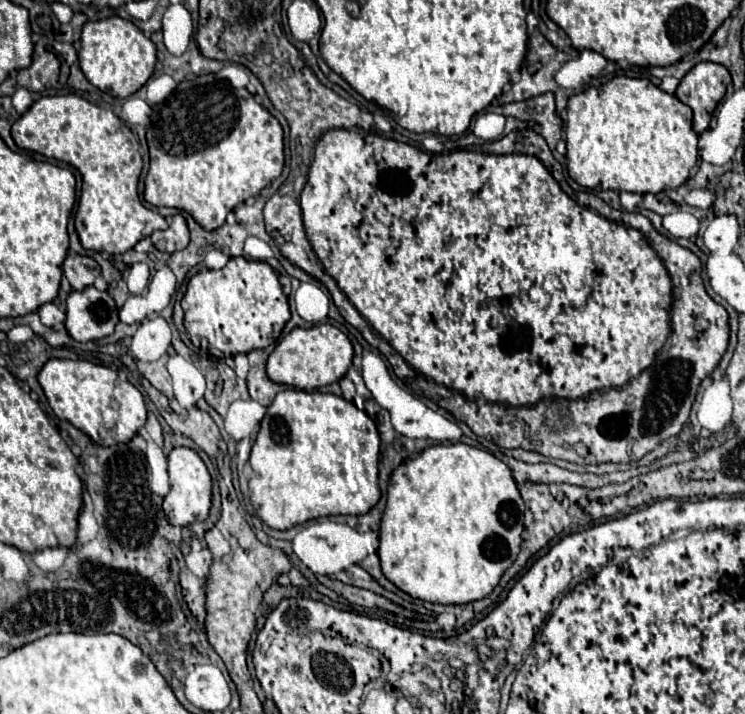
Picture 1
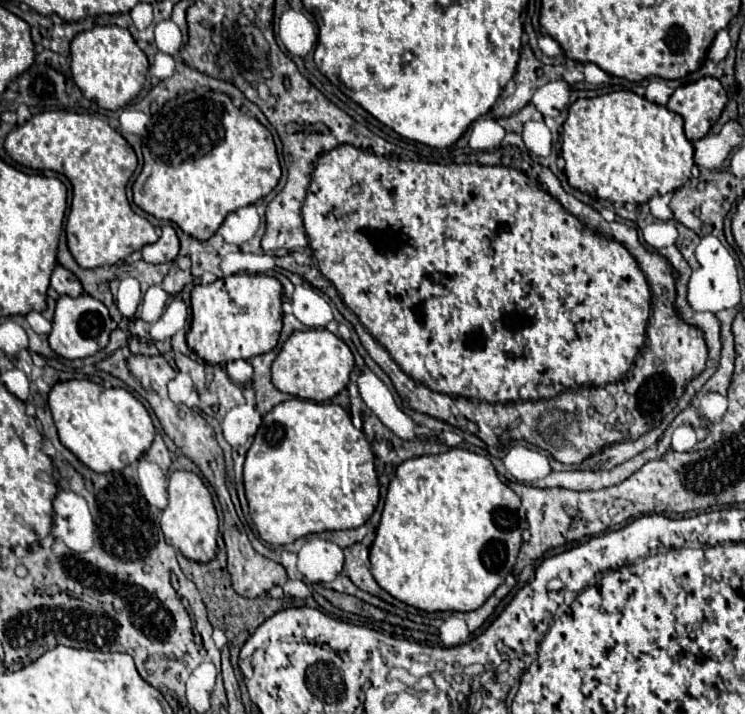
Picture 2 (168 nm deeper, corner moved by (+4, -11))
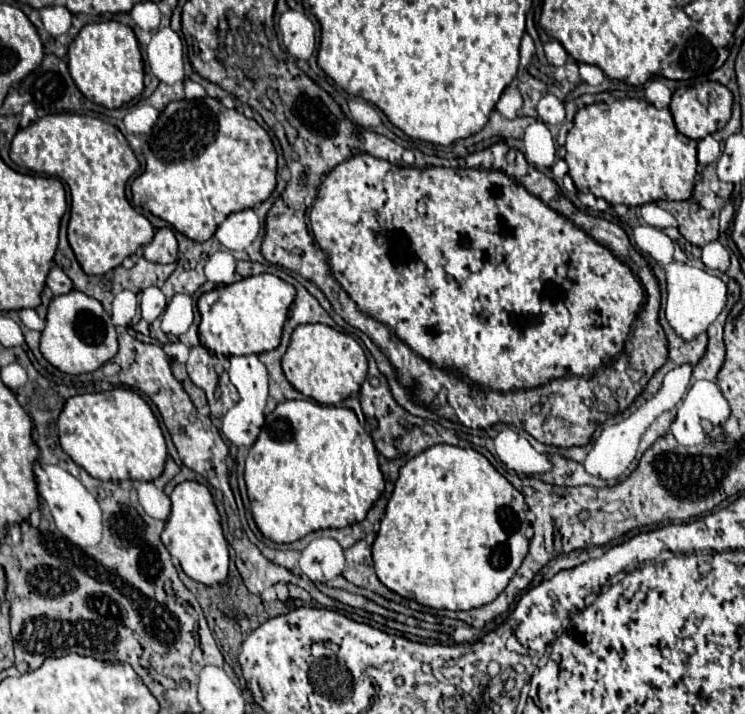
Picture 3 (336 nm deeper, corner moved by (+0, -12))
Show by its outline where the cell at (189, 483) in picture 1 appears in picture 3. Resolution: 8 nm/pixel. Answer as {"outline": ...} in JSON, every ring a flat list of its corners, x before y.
{"outline":[[180,482,170,494,172,512,166,520,162,542,172,556,178,558,182,570,200,584,220,584,228,576,228,542,222,534,220,514,210,490,200,482]]}

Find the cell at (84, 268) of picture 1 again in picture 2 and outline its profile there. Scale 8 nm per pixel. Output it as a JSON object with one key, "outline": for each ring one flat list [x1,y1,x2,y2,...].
{"outline":[[56,265,52,277,50,277,50,287,58,293,58,295,70,295,70,297,78,297,82,295,82,285,80,281,62,265]]}

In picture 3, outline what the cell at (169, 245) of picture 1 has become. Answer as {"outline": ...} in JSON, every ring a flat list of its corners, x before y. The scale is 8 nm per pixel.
{"outline":[[160,228,150,244,144,246,144,258,156,264,170,264,178,258,178,242,170,228]]}

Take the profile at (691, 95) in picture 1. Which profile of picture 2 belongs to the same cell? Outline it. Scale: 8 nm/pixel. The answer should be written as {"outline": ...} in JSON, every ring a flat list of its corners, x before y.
{"outline":[[702,77,678,87,668,101,668,109,684,119,684,135,690,141,702,139,718,121,726,107,726,91,714,77]]}

